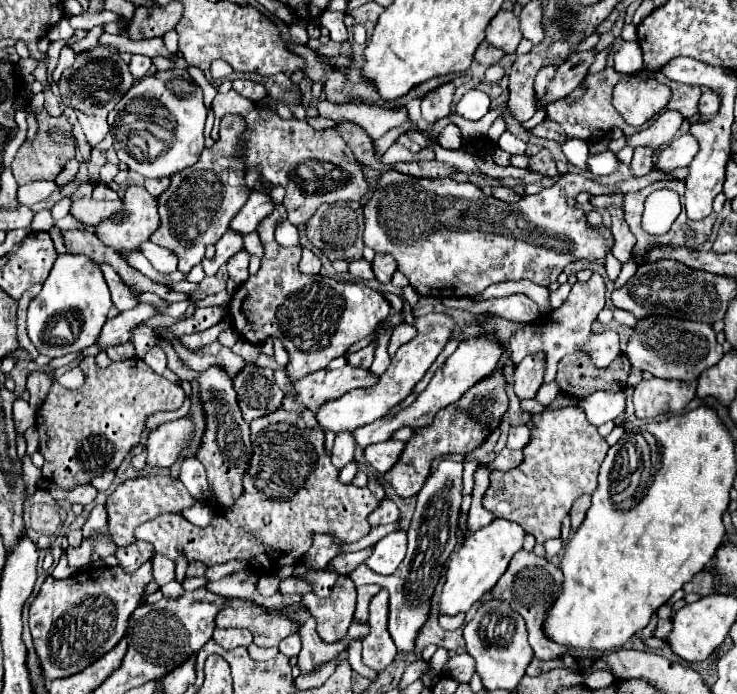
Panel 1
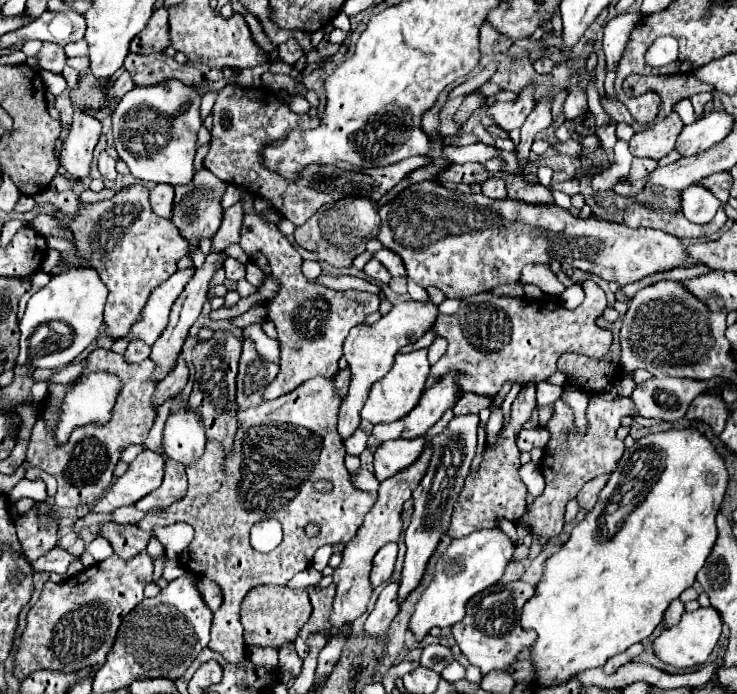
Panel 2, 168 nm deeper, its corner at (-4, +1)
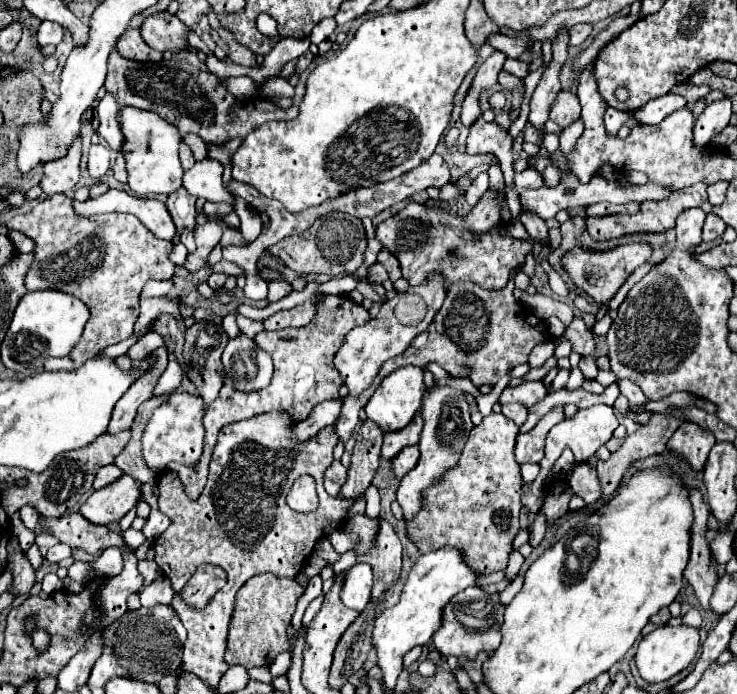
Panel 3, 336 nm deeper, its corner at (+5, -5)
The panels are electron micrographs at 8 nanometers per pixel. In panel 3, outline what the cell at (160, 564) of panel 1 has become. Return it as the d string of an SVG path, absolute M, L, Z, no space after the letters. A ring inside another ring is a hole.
M127 528L127 530L123 530L121 534L123 534L125 544L131 546L131 548L139 548L139 546L145 542L143 532L139 532L139 530L135 530L135 528Z

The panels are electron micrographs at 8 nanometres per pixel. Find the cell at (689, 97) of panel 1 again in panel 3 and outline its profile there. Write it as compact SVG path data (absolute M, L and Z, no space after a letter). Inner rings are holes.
M681 82L679 86L673 86L673 94L679 94L679 96L685 96L691 104L705 98L709 94L709 86L695 86L693 82Z

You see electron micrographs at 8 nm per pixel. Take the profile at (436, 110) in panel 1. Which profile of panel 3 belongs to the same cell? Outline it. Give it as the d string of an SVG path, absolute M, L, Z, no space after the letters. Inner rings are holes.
M509 58L503 68L505 68L509 74L517 76L517 78L525 78L525 76L529 74L529 64L527 64L527 62L521 62L521 60L513 60L513 58Z

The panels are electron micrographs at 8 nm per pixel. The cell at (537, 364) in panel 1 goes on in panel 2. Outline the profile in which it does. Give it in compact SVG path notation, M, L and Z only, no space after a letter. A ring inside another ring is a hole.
M524 384L520 394L516 396L516 400L512 404L512 420L510 420L508 428L504 428L500 432L500 442L496 444L494 450L486 448L478 474L468 476L464 490L460 492L460 500L454 504L452 524L450 524L450 532L448 532L452 538L462 538L470 532L476 532L482 528L492 528L492 526L496 526L498 518L516 520L524 514L524 510L526 510L526 486L518 476L520 450L516 448L516 432L522 428L524 422L530 420L530 414L534 408L536 408L536 386Z

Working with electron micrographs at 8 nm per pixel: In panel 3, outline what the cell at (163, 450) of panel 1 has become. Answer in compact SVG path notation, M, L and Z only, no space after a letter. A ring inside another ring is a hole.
M123 474L119 482L105 486L103 490L95 490L79 508L79 514L97 526L107 526L109 522L121 520L141 496L139 484Z

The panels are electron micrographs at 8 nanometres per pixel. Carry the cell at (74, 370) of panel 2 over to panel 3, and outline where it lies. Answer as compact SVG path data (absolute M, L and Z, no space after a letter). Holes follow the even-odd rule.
M129 337L115 345L109 346L99 353L99 356L107 356L108 358L116 358L120 355L126 354L141 337Z

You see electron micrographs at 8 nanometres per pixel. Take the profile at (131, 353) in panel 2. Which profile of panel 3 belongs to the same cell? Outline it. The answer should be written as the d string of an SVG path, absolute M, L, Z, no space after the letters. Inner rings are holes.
M151 330L151 332L147 332L147 334L127 352L127 356L129 356L131 360L139 362L139 360L143 360L147 354L151 354L153 350L161 348L163 344L165 344L165 338L163 338L159 332Z

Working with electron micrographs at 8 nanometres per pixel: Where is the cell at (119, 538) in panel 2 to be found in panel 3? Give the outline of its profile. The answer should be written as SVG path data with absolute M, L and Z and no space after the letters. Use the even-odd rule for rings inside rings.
M79 512L61 518L39 516L39 522L45 534L51 534L59 542L69 544L71 548L81 548L89 554L95 554L109 546L123 546L121 534L109 530L107 526L95 526L87 522Z

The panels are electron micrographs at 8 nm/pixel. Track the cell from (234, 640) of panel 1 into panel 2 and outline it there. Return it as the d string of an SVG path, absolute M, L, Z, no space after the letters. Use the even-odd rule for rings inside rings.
M316 376L294 388L294 392L238 412L240 428L236 432L234 454L226 456L216 442L208 442L198 464L186 468L186 496L168 506L166 514L146 514L138 522L138 528L146 532L152 532L154 524L188 522L194 526L196 536L186 550L200 564L184 564L184 568L212 578L222 588L224 604L214 612L208 646L226 656L228 662L238 662L246 654L244 628L240 624L240 602L246 592L258 584L286 584L294 574L312 564L314 552L324 544L348 544L378 498L376 492L356 488L344 466L346 450L334 420L340 402L334 376ZM318 480L328 480L332 490L318 492L314 488ZM264 516L278 518L284 528L284 546L268 554L250 548L250 528ZM308 522L320 524L318 538L304 534Z

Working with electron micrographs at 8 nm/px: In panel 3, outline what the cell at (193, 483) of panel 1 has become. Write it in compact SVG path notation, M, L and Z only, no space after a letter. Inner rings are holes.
M179 392L179 394L171 394L149 418L145 432L143 432L143 458L147 462L147 466L153 472L161 472L165 470L167 464L177 462L189 468L195 468L201 454L203 454L203 440L205 440L205 428L203 428L203 416L205 416L205 408L203 408L203 398L201 396L193 396L187 392Z

